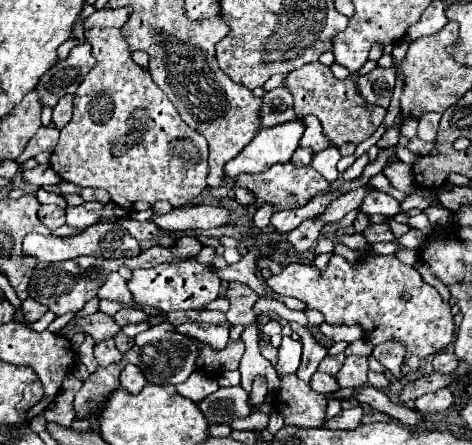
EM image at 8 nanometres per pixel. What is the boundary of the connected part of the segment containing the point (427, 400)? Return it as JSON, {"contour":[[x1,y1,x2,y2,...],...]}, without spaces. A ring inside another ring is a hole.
{"contour":[[440,389,436,393,418,397,416,399,416,409,426,411,426,413,436,413,436,411,448,409,452,403,454,403,454,395,450,393,450,389]]}

